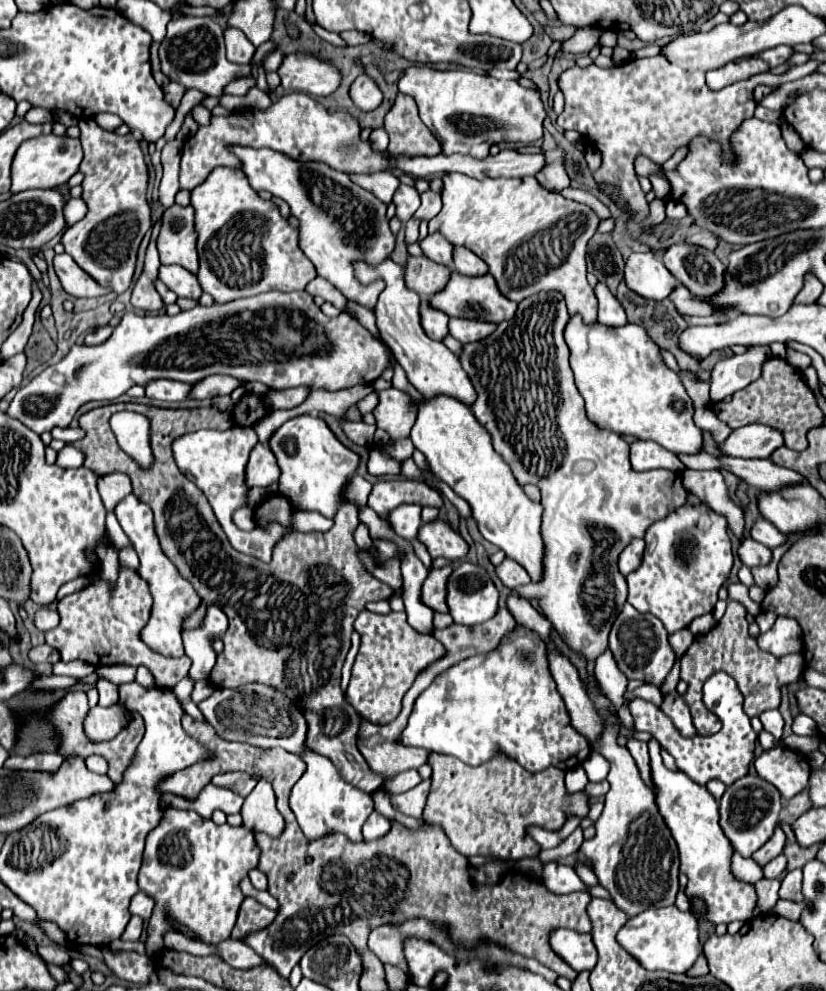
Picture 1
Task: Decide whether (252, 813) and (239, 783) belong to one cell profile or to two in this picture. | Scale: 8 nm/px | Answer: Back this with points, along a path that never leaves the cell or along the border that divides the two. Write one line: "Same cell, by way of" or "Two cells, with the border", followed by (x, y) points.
Two cells, with the border (244, 797), (247, 797), (253, 791), (253, 788), (255, 788), (255, 786), (257, 785), (258, 780)

